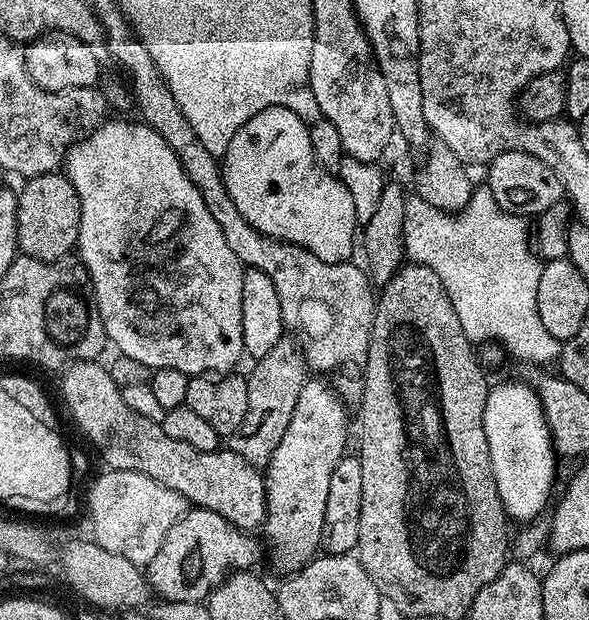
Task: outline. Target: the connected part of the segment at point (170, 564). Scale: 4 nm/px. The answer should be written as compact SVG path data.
M197 508L187 509L186 514L180 516L180 520L172 524L172 528L168 528L168 536L164 536L164 544L160 544L156 556L152 556L152 560L145 563L144 573L146 579L150 581L151 591L164 602L202 602L209 599L210 593L225 578L229 578L232 571L250 570L261 558L263 561L263 543L254 537L253 533L243 533L243 531L234 529L227 518L216 512Z

